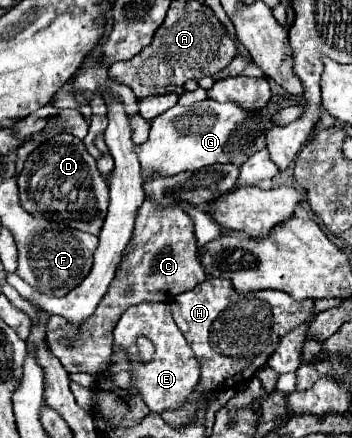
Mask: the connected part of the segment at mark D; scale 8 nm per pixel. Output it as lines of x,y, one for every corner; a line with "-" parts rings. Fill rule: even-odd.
65,133
47,139
27,157
17,181
21,205
33,217
65,223
67,227
99,235
107,215
109,187
81,139

